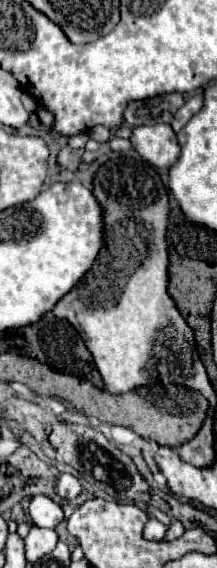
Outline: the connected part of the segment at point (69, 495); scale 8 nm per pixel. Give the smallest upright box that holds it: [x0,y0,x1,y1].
[56,473,82,501]

